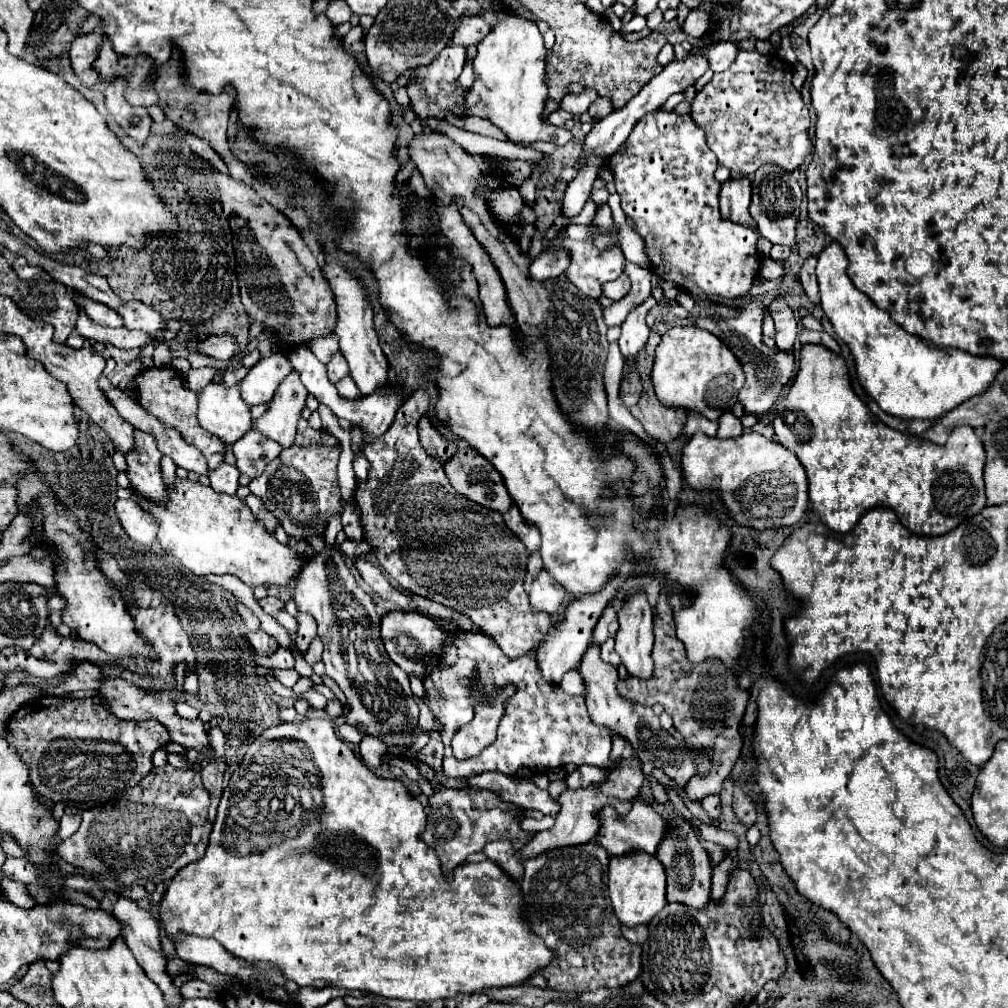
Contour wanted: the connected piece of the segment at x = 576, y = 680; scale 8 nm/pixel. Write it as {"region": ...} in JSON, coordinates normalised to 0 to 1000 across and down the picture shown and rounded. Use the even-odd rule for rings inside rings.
{"region":[[[570,664],[563,666],[562,672],[558,672],[556,682],[566,689],[579,689],[581,684],[580,678],[577,676],[577,672],[575,672],[575,668]]]}

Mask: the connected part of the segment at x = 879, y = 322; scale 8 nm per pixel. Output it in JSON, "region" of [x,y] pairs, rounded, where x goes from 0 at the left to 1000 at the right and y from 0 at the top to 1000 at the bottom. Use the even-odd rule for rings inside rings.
{"region":[[[831,241],[819,245],[812,255],[812,283],[813,283],[813,303],[823,316],[829,332],[843,344],[849,358],[849,372],[857,388],[883,412],[893,416],[933,416],[958,396],[978,388],[982,380],[986,380],[990,368],[996,360],[982,354],[966,354],[952,346],[933,346],[917,340],[913,334],[899,330],[893,322],[889,322],[883,313],[871,307],[855,289],[847,285],[843,275],[839,273],[841,255]]]}

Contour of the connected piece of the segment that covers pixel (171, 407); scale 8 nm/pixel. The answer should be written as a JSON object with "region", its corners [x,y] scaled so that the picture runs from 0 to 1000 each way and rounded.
{"region":[[[151,364],[151,366],[139,368],[139,372],[135,374],[135,388],[137,388],[137,398],[139,398],[141,404],[145,404],[145,408],[157,412],[157,416],[161,416],[161,420],[165,420],[167,424],[177,426],[181,436],[185,436],[185,439],[198,445],[198,449],[206,457],[208,467],[222,459],[222,451],[226,447],[226,441],[222,441],[220,436],[216,436],[214,432],[208,432],[204,426],[198,424],[198,420],[194,416],[196,394],[194,394],[192,388],[188,388],[185,384],[183,376],[179,374],[179,370],[175,366],[171,366],[171,364],[159,364],[159,366]]]}

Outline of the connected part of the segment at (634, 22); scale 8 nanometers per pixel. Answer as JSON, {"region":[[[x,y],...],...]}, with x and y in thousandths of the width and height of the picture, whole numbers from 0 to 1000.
{"region":[[[631,15],[623,23],[617,26],[615,34],[619,35],[626,32],[633,32],[640,27],[641,27],[641,18]]]}

